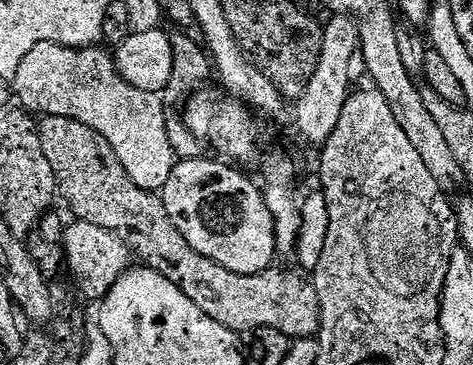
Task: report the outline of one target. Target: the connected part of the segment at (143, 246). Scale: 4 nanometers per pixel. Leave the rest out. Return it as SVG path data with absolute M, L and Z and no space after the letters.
M41 116L37 133L43 142L43 154L47 154L51 170L55 170L60 199L69 203L72 215L115 234L144 267L154 268L167 282L179 286L207 318L215 318L219 326L238 334L248 334L256 328L279 330L293 342L305 342L301 340L316 337L321 331L319 298L306 277L304 280L293 272L284 272L280 266L259 274L235 274L196 252L171 222L160 195L131 182L123 162L115 158L111 142L99 130L91 130L91 126L71 118Z

